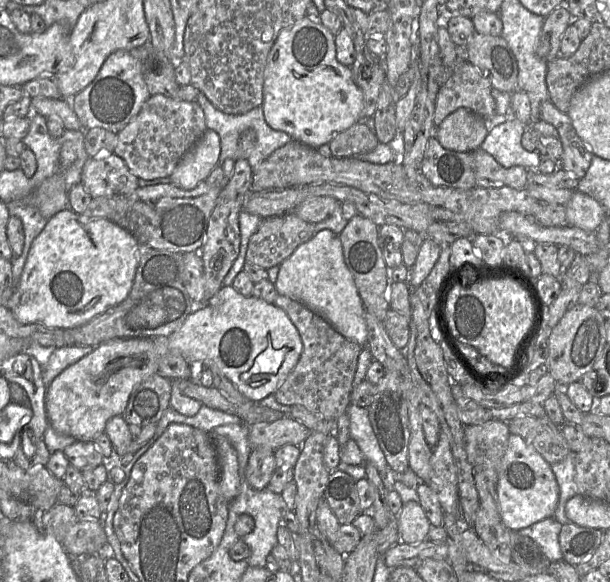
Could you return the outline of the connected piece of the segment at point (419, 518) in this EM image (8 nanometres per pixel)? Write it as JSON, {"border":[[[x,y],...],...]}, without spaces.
{"border":[[[419,502],[403,504],[397,515],[399,540],[407,544],[418,544],[428,539],[431,523]]]}

